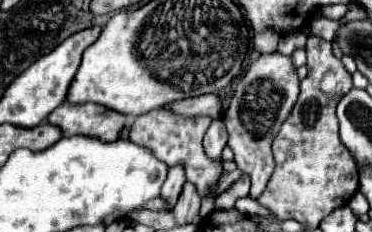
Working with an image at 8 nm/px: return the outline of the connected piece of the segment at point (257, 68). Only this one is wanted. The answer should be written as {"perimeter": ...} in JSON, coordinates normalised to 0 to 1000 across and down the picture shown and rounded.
{"perimeter":[[[753,224],[699,233],[634,362],[629,414],[618,422],[618,448],[597,491],[597,526],[613,560],[613,629],[629,655],[629,698],[677,767],[677,853],[694,853],[704,836],[715,784],[737,741],[731,603],[790,466],[790,440],[801,422],[801,362],[806,345],[780,241],[763,241]]]}

